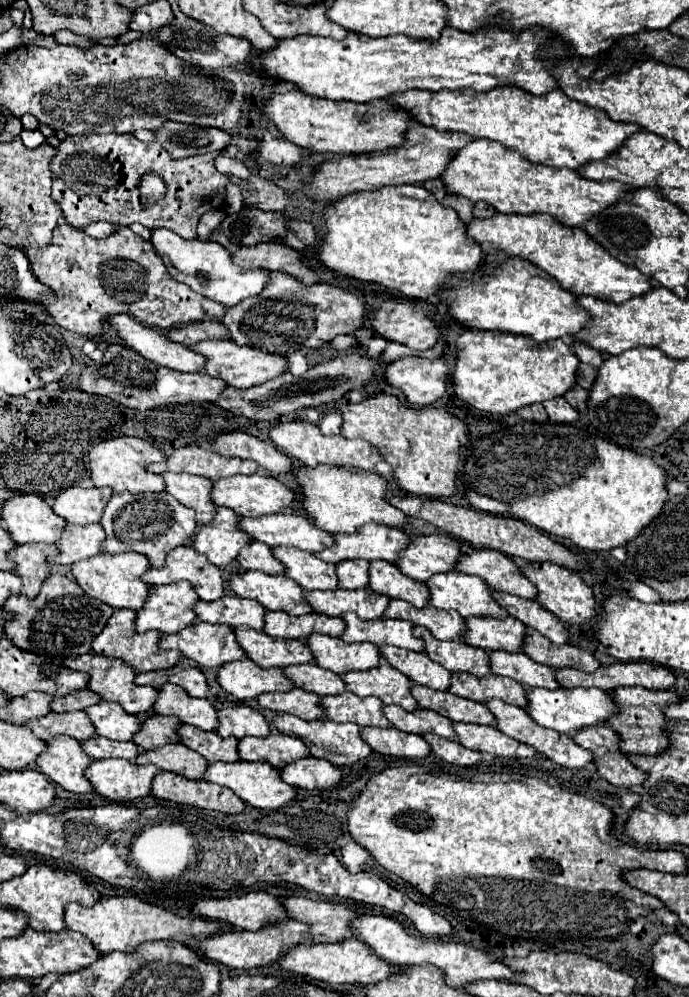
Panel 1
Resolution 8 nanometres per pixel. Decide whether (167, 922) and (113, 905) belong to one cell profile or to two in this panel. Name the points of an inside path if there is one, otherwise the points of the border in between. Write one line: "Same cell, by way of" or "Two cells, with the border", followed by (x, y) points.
Same cell, by way of (136, 916)

